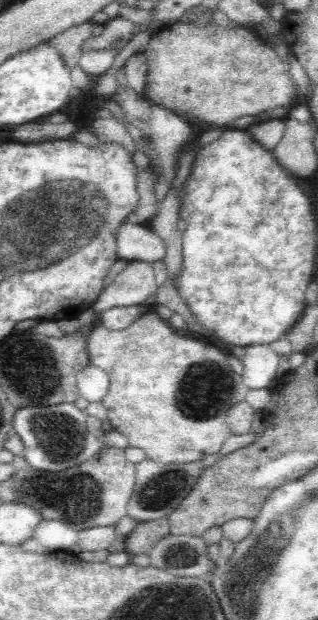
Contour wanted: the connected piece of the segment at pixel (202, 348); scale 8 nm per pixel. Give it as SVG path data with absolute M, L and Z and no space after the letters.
M154 310L141 314L130 326L122 330L110 330L102 324L95 323L88 334L86 340L86 349L88 349L89 364L101 368L108 374L109 390L106 396L101 400L103 406L107 410L107 418L112 423L112 426L119 434L128 440L128 446L142 448L145 456L151 461L168 463L183 463L194 462L203 459L206 454L214 454L219 452L221 446L232 435L229 426L227 425L228 409L237 402L244 400L247 392L251 389L246 386L241 375L233 371L233 368L228 362L228 355L217 347L206 344L202 338L196 338L183 334L178 336L175 328L168 321L160 318Z

